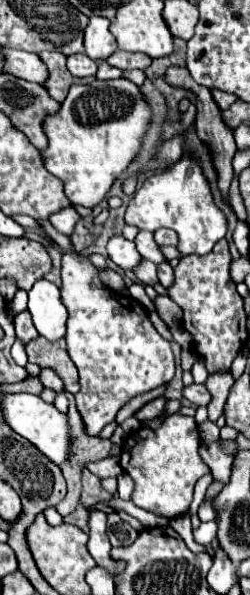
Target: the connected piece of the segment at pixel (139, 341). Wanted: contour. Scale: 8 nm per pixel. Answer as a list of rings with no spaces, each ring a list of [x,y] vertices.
[[[73,253],[63,255],[61,259],[61,301],[69,311],[67,333],[65,333],[67,351],[69,351],[71,361],[77,365],[79,379],[81,379],[81,391],[75,395],[77,411],[81,413],[85,433],[97,435],[107,423],[115,421],[119,407],[123,407],[127,399],[131,399],[133,395],[151,391],[155,387],[161,387],[173,379],[175,359],[171,353],[171,343],[161,339],[161,335],[157,335],[155,327],[151,327],[149,323],[145,309],[133,297],[125,297],[101,283],[99,271],[85,255],[73,255]]]

